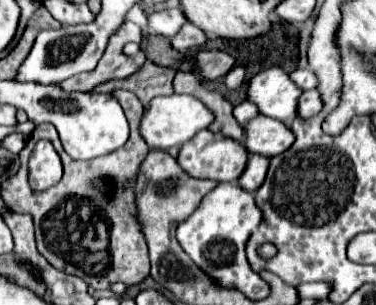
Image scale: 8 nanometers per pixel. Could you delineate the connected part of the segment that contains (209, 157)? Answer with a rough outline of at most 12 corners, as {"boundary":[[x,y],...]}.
{"boundary":[[199,131],[177,155],[195,179],[237,181],[249,153]]}

